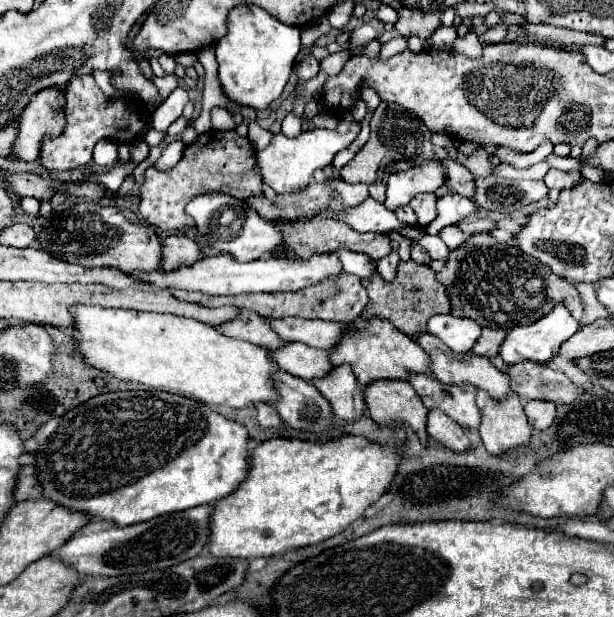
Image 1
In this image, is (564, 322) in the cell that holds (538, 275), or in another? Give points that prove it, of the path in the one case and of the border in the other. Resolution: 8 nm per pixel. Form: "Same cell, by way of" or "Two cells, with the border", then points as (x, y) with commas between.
Two cells, with the border (507, 332), (510, 332), (514, 327), (534, 323), (540, 317), (550, 313), (558, 303), (563, 303), (572, 314), (572, 317), (580, 322)

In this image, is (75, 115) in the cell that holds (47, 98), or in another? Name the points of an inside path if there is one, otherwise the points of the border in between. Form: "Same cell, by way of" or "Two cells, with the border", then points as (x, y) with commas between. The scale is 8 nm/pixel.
Two cells, with the border (38, 160), (45, 138), (56, 138), (64, 132), (66, 126), (64, 111), (66, 104), (65, 86)

